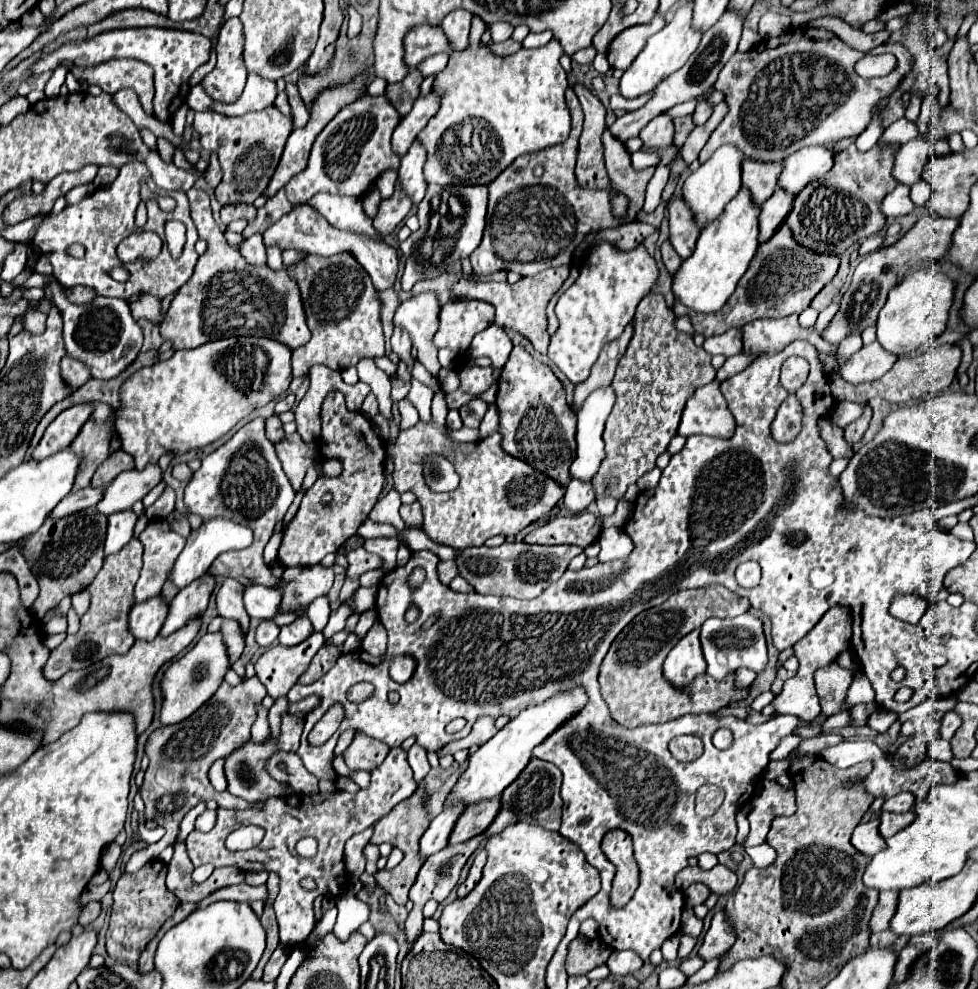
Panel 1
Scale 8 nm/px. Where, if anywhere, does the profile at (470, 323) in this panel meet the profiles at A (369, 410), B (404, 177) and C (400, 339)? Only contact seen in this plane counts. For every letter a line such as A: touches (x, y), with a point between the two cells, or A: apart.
A: apart
B: apart
C: apart

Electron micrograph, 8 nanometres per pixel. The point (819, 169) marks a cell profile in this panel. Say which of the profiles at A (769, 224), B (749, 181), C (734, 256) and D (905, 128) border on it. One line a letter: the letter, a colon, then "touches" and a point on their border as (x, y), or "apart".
A: touches (786, 191)
B: touches (779, 174)
C: apart
D: apart

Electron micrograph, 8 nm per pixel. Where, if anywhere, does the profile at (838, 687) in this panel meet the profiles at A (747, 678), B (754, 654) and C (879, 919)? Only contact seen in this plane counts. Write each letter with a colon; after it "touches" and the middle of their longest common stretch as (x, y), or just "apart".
A: apart
B: apart
C: apart

